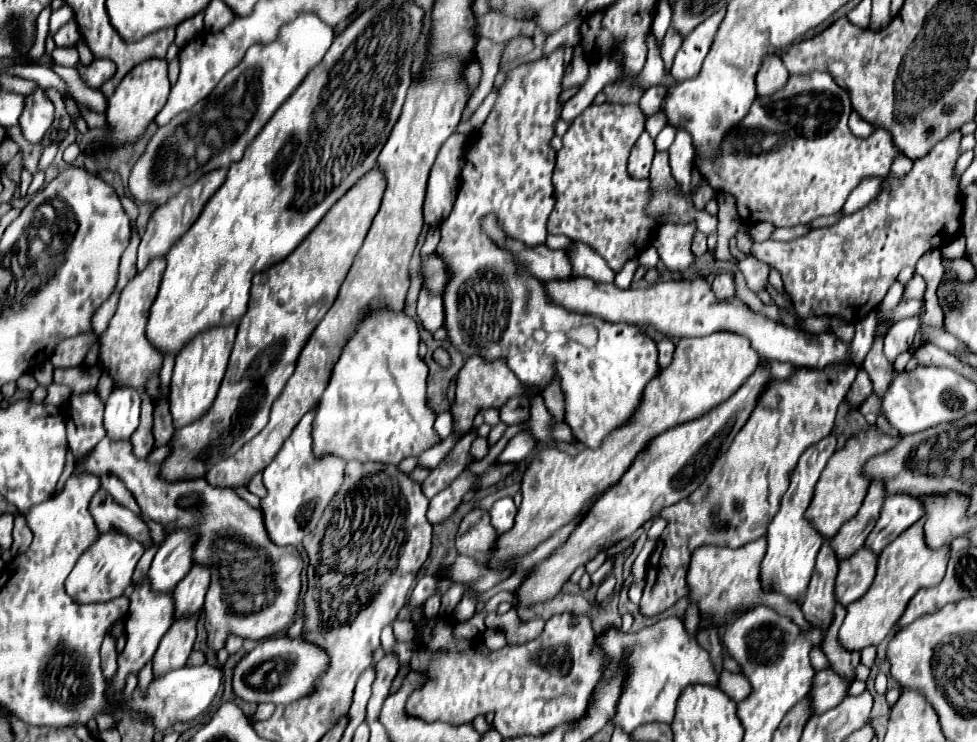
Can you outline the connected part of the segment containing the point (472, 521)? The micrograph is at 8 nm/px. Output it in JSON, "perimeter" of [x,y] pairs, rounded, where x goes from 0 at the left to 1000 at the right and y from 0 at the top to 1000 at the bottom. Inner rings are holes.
{"perimeter":[[[483,686],[471,705],[467,721],[467,740],[471,748],[479,748],[481,753],[495,761],[499,751],[499,737],[508,729],[508,724],[510,718],[502,708],[499,689]]]}

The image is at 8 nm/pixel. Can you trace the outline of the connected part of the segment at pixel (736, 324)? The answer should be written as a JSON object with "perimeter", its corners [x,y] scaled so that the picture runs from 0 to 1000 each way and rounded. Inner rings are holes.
{"perimeter":[[[581,373],[581,376],[565,376],[557,379],[557,392],[563,406],[579,414],[581,419],[608,425],[626,435],[649,435],[655,441],[667,438],[671,446],[680,449],[682,454],[721,454],[733,446],[747,446],[768,457],[770,468],[774,468],[778,481],[807,487],[817,495],[831,495],[839,497],[847,489],[874,489],[876,495],[882,492],[886,476],[890,473],[897,441],[897,422],[890,419],[884,430],[880,430],[880,443],[872,460],[866,465],[858,460],[852,449],[827,449],[821,443],[811,443],[800,435],[794,435],[780,422],[770,419],[757,403],[741,403],[735,406],[729,395],[725,379],[676,379],[659,389],[633,389],[628,381],[610,381],[608,376],[600,373]]]}

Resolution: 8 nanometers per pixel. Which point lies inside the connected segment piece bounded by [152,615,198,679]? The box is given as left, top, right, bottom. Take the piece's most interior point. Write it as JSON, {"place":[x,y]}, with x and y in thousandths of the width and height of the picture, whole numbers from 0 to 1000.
{"place":[179,872]}

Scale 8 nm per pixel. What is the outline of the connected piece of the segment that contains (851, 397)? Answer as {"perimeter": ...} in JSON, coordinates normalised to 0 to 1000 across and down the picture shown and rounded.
{"perimeter":[[[880,497],[876,505],[876,513],[872,516],[872,522],[868,527],[868,543],[872,549],[878,549],[890,530],[893,530],[893,513],[890,513],[888,503],[884,497]]]}

